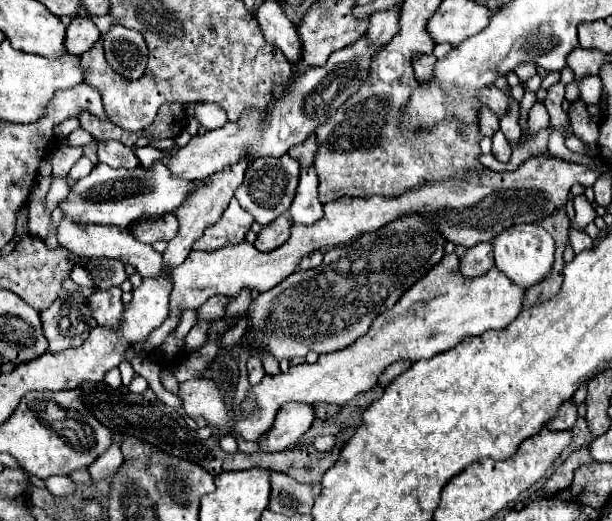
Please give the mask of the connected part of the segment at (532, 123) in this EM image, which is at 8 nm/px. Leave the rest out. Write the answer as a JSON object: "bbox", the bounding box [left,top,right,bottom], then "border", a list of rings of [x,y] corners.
{"bbox":[521,104,549,140],"border":[[[535,104],[529,112],[529,120],[527,120],[527,130],[523,132],[523,138],[521,140],[529,140],[533,138],[539,130],[543,128],[549,128],[549,114],[545,110],[545,106],[541,104]]]}

